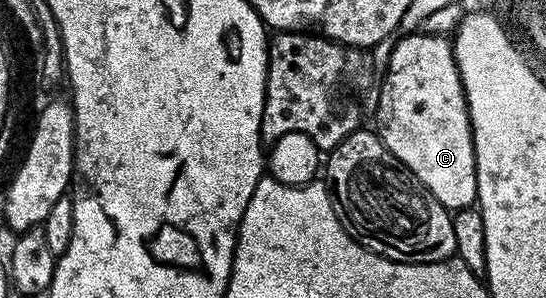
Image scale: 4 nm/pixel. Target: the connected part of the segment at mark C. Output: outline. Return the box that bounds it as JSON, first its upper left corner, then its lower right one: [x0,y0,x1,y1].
[377,34,477,213]

